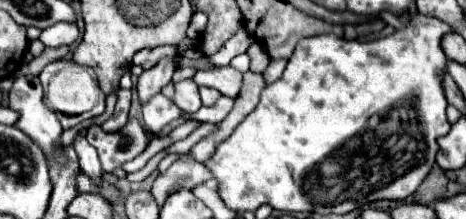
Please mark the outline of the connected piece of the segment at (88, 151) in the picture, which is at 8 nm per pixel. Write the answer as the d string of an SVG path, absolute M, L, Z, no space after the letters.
M76 134L72 146L76 146L76 154L78 154L78 158L80 158L80 168L82 168L94 182L98 182L100 176L102 176L100 160L98 160L96 150L88 144L86 136L84 136L84 134Z

